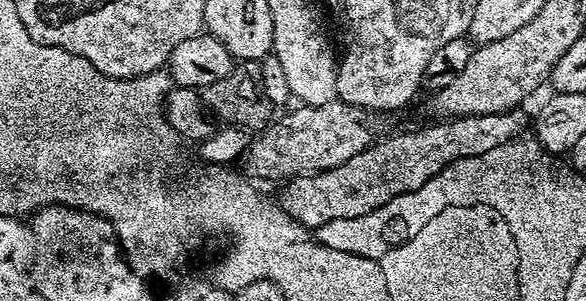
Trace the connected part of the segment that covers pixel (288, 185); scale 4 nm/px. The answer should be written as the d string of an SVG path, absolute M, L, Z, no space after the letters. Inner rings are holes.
M517 107L511 108L508 112L496 114L442 118L434 122L438 124L430 124L427 128L414 128L411 132L398 132L395 136L384 137L383 140L375 139L364 150L360 150L360 154L352 154L348 162L340 162L340 166L332 166L332 170L324 170L320 174L297 176L285 181L281 185L281 208L304 228L322 228L328 222L340 218L360 218L364 214L372 214L372 210L392 202L392 198L405 192L420 190L424 182L440 174L440 170L444 170L459 158L472 158L476 154L482 154L501 144L517 141L521 137L518 135L525 128L527 131L528 128L528 116L526 120L522 111L521 107Z

